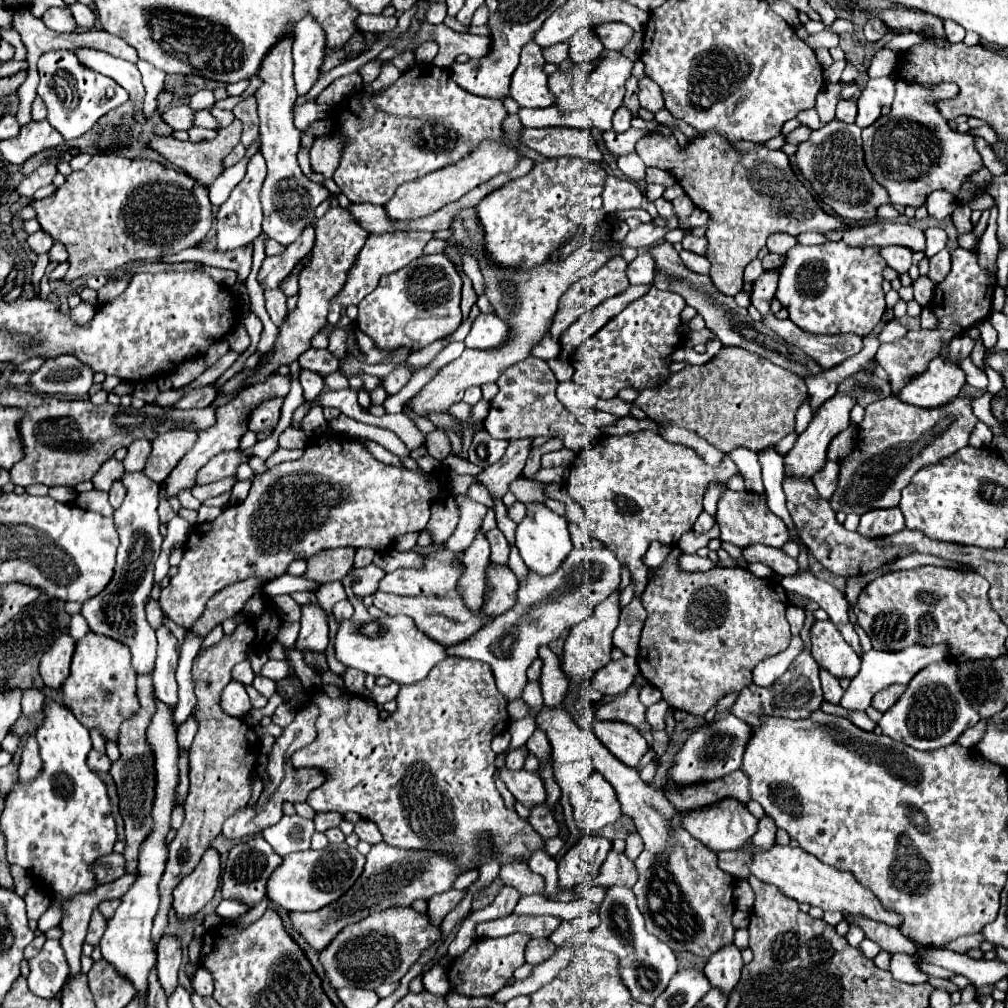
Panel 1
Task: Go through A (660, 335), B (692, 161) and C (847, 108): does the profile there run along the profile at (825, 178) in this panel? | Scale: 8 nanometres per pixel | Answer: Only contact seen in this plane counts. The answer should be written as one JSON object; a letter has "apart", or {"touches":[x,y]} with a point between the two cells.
{"A":"apart","B":{"touches":[799,176]},"C":{"touches":[843,121]}}

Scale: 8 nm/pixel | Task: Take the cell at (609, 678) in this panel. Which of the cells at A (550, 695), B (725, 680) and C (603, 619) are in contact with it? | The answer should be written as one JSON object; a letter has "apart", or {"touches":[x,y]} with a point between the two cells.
{"A":"apart","B":{"touches":[637,665]},"C":{"touches":[595,673]}}

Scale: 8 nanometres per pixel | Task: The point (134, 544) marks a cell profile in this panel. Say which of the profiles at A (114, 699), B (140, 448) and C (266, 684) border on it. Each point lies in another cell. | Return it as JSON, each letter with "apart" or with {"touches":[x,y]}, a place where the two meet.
{"A":{"touches":[122,645]},"B":{"touches":[133,472]},"C":"apart"}

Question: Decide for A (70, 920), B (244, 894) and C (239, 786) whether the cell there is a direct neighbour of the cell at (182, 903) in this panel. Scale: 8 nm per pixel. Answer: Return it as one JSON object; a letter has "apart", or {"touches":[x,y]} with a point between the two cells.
{"A":"apart","B":{"touches":[220,873]},"C":{"touches":[185,876]}}

